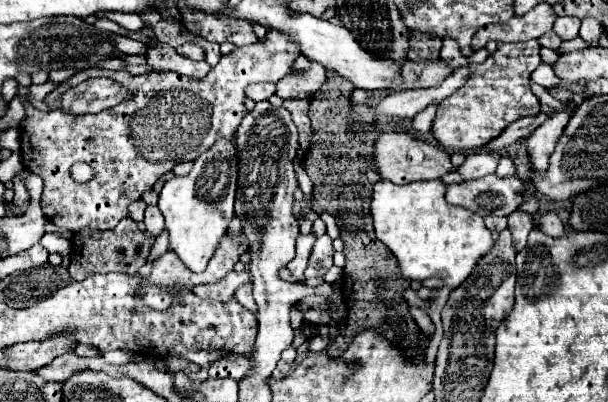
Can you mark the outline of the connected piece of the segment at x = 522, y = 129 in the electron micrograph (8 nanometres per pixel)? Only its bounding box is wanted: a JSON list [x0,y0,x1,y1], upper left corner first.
[486,113,550,149]

